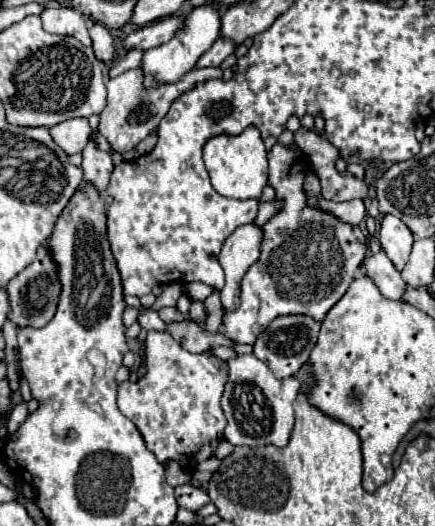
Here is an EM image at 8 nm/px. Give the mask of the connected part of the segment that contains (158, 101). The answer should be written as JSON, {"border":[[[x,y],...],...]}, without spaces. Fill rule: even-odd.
{"border":[[[207,67],[207,69],[191,69],[189,75],[185,75],[179,83],[173,85],[159,85],[153,89],[145,89],[143,87],[143,71],[141,69],[131,69],[127,73],[121,73],[119,77],[113,77],[107,81],[107,105],[101,113],[101,121],[99,121],[99,135],[103,135],[113,151],[119,153],[127,153],[131,149],[135,149],[153,129],[157,129],[159,121],[165,117],[165,113],[169,111],[171,103],[185,91],[189,91],[195,83],[199,81],[207,81],[207,79],[215,79],[221,77],[223,69],[221,67]]]}

